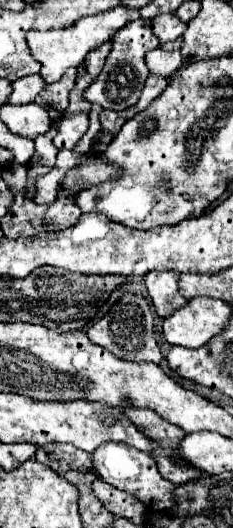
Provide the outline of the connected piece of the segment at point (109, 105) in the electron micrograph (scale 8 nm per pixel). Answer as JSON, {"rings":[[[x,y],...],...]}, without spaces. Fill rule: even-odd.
{"rings":[[[134,20],[128,22],[124,28],[120,28],[114,38],[112,38],[112,52],[106,58],[106,64],[102,68],[102,72],[98,74],[98,78],[84,90],[84,98],[90,104],[100,104],[106,110],[126,110],[130,106],[134,106],[140,98],[140,92],[144,88],[144,82],[148,78],[148,66],[144,62],[148,50],[158,48],[160,42],[158,38],[152,34],[152,24],[150,20]]]}

